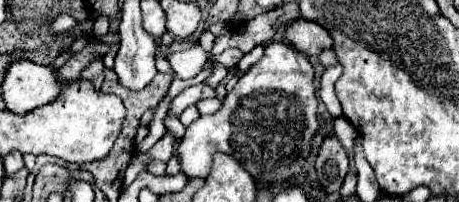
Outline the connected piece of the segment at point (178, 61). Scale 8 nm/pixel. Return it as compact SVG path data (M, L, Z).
M200 45L184 49L184 51L170 53L170 57L168 57L168 63L170 63L170 67L172 67L172 71L176 73L178 79L196 77L208 60L208 51L204 51Z

